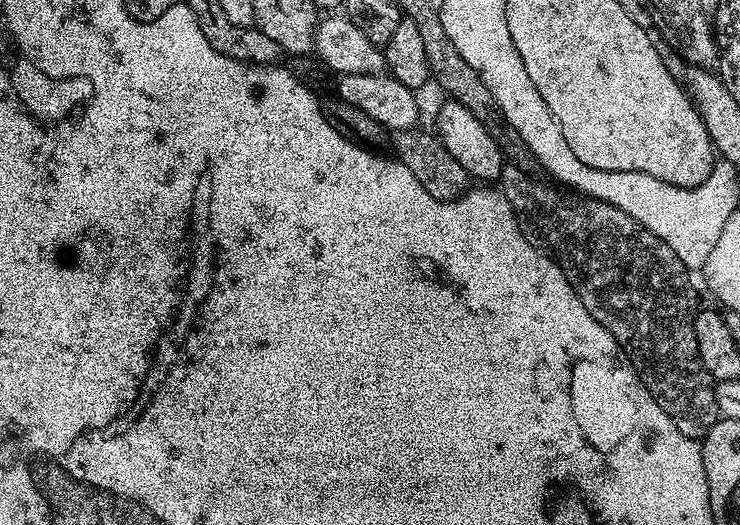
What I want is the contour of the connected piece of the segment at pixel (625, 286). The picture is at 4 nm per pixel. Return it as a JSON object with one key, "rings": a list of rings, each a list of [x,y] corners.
{"rings":[[[506,166],[498,181],[499,191],[510,202],[522,234],[535,248],[546,249],[547,255],[556,261],[578,294],[582,306],[586,306],[594,319],[616,339],[618,346],[627,354],[628,361],[636,367],[646,390],[650,390],[658,406],[670,414],[674,426],[678,426],[678,430],[692,440],[700,440],[715,426],[718,413],[716,384],[702,366],[698,338],[692,325],[696,320],[698,303],[692,280],[688,277],[691,276],[689,269],[684,267],[678,254],[674,254],[674,250],[662,242],[662,238],[646,230],[622,209],[583,194],[563,196],[559,187],[551,183],[543,184],[527,176],[522,169],[520,166]]]}

